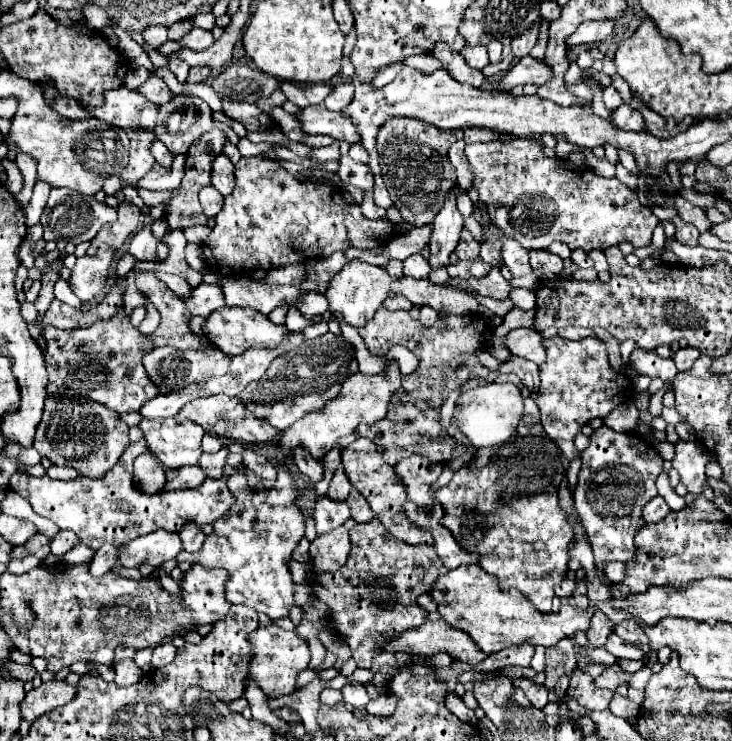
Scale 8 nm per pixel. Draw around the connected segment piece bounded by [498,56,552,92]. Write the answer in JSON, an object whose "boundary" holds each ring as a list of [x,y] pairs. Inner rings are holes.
{"boundary":[[[524,56],[516,64],[512,64],[510,70],[506,70],[506,74],[498,80],[498,88],[508,92],[520,84],[546,84],[550,76],[552,72],[546,64],[542,64],[542,60]]]}

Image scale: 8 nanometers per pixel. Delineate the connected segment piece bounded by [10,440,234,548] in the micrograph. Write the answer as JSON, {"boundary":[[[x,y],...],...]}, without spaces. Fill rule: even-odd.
{"boundary":[[[146,440],[132,442],[120,456],[118,464],[100,480],[76,478],[76,480],[52,480],[48,476],[34,478],[26,472],[16,472],[10,478],[10,490],[26,498],[34,512],[52,520],[60,530],[72,530],[82,544],[98,548],[98,544],[126,544],[142,534],[156,530],[180,532],[182,524],[196,522],[198,526],[212,524],[218,516],[226,514],[234,504],[234,496],[226,486],[226,478],[206,480],[202,486],[178,492],[146,494],[134,486],[132,462],[146,452]]]}

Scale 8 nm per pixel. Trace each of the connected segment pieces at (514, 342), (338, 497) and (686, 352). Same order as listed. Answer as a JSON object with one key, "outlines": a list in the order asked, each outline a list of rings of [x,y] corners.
{"outlines":[[[[518,328],[506,336],[506,346],[514,356],[532,360],[536,364],[544,364],[546,350],[542,348],[542,340],[544,336],[534,328]]],[[[340,466],[340,468],[336,470],[332,482],[330,482],[330,488],[328,488],[328,494],[326,494],[326,496],[328,496],[330,500],[334,500],[334,502],[342,502],[342,500],[346,500],[346,496],[348,496],[350,490],[352,490],[352,486],[350,486],[350,482],[348,482],[342,466]]],[[[680,348],[678,352],[674,352],[672,354],[672,360],[674,360],[674,364],[676,364],[676,368],[680,370],[680,372],[686,372],[686,370],[690,370],[690,366],[694,364],[694,360],[700,356],[700,352],[696,350],[696,348]]]]}

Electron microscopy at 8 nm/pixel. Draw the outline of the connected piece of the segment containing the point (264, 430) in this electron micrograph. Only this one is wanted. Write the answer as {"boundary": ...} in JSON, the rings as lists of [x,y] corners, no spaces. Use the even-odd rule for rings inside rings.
{"boundary":[[[210,396],[210,398],[198,398],[192,400],[190,404],[186,404],[186,408],[182,408],[182,412],[178,412],[176,416],[180,422],[184,418],[200,424],[206,432],[212,432],[216,436],[222,438],[232,438],[240,444],[262,444],[262,442],[270,442],[278,430],[272,428],[270,424],[266,424],[266,420],[258,420],[252,412],[246,412],[246,404],[242,404],[242,400],[236,398],[228,398],[228,396]]]}

